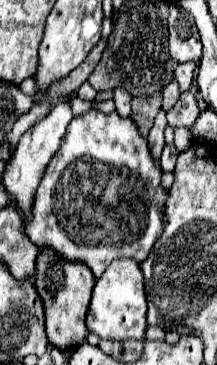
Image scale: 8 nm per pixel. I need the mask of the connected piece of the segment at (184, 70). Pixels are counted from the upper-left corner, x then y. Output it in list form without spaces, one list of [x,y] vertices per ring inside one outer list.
[[[186,62],[186,64],[178,64],[178,68],[174,70],[174,78],[180,84],[180,92],[188,92],[190,90],[194,68],[196,68],[196,62]]]

